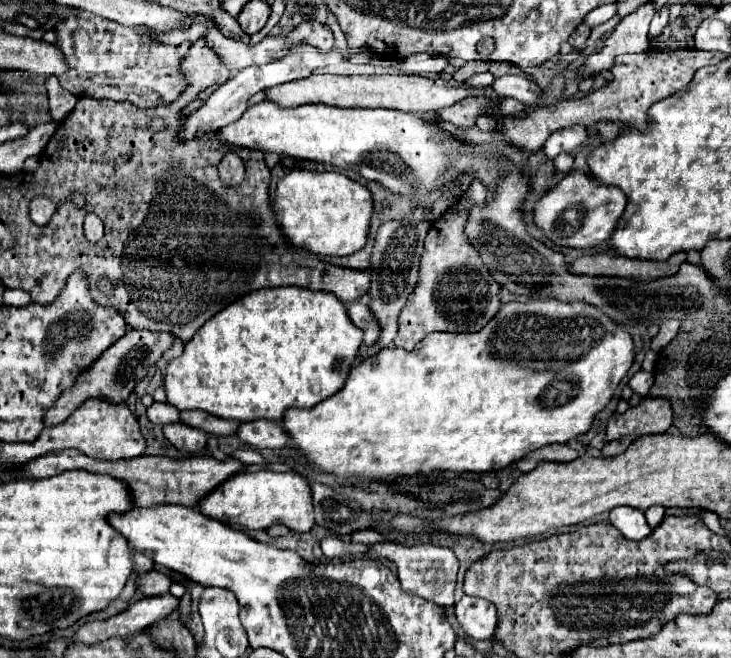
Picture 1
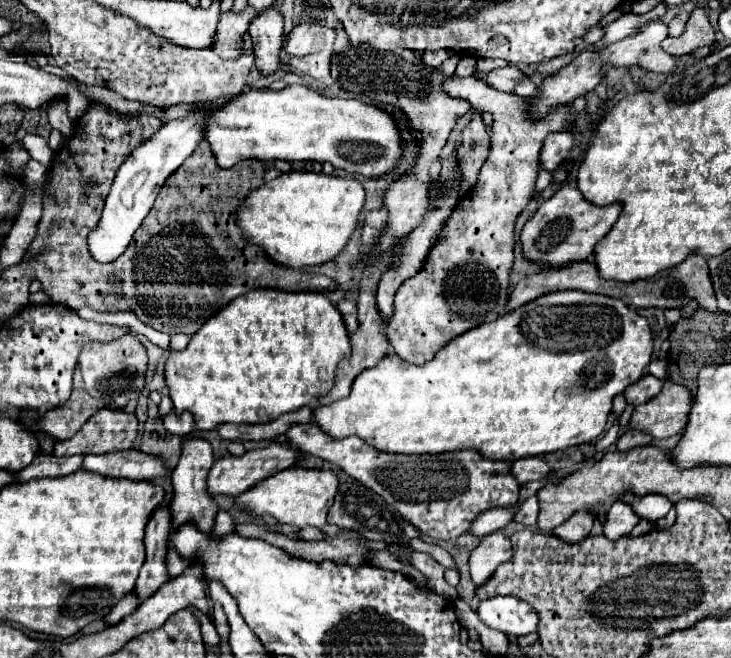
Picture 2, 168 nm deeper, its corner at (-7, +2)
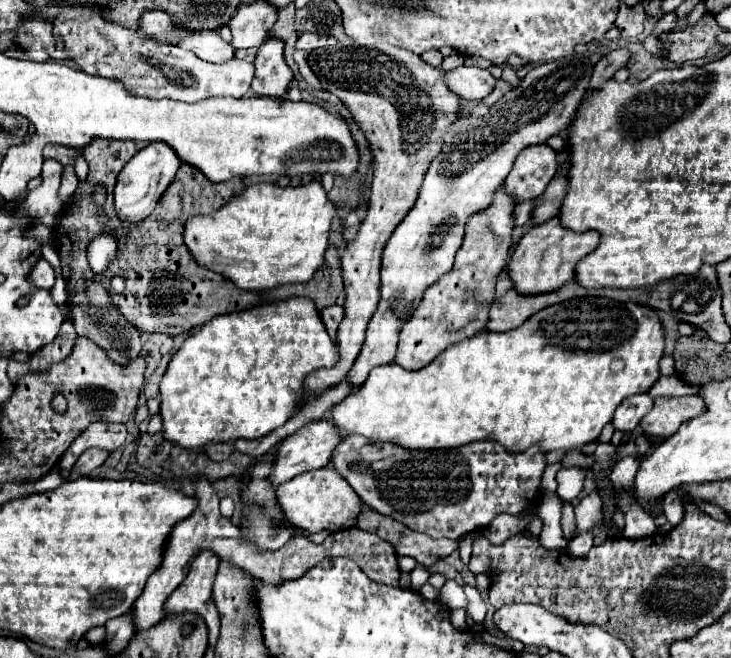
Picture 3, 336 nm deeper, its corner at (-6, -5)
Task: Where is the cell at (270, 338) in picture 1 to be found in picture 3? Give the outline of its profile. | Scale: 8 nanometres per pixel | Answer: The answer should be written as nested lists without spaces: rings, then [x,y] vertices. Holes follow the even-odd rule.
[[[291,297],[283,303],[279,303],[277,307],[267,307],[267,313],[259,313],[259,307],[255,309],[245,309],[245,311],[237,311],[237,313],[229,313],[229,315],[219,315],[211,321],[203,323],[199,329],[195,329],[193,333],[189,333],[189,337],[185,339],[185,343],[181,345],[181,349],[171,357],[167,371],[159,383],[159,391],[161,391],[161,419],[163,419],[163,439],[175,445],[181,445],[185,449],[197,449],[197,447],[205,447],[207,443],[229,443],[229,441],[237,441],[237,439],[259,439],[267,433],[271,433],[273,429],[281,427],[299,407],[299,399],[303,393],[303,379],[307,373],[321,369],[321,367],[333,367],[339,359],[337,353],[337,345],[331,341],[331,337],[327,335],[323,321],[319,317],[317,307],[313,305],[311,299],[305,297]]]

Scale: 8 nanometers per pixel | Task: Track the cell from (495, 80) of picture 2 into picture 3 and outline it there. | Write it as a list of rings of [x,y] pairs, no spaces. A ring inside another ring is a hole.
[[[457,67],[451,71],[445,71],[447,77],[447,87],[459,95],[459,99],[469,99],[469,101],[481,101],[487,97],[493,87],[495,87],[495,77],[487,69],[479,67]]]

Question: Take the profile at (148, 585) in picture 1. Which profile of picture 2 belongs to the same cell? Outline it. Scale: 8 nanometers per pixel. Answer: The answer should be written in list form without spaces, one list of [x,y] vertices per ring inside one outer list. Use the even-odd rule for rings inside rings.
[[[132,590],[132,592],[128,592],[128,596],[124,596],[124,598],[112,608],[112,612],[106,616],[106,620],[108,620],[110,624],[116,624],[116,622],[120,622],[122,618],[126,618],[128,614],[132,614],[132,612],[138,608],[138,604],[140,604],[140,600],[136,600],[136,590]]]

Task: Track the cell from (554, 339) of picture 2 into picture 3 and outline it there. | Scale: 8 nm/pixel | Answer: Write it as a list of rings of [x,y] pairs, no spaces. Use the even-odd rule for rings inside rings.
[[[583,297],[583,299],[571,299],[567,303],[557,303],[551,305],[535,315],[531,315],[531,319],[527,319],[521,327],[505,331],[505,333],[489,333],[489,331],[481,331],[479,335],[471,337],[471,339],[463,339],[463,343],[455,343],[455,347],[449,347],[447,351],[443,351],[443,355],[439,355],[439,359],[435,359],[435,363],[429,363],[427,367],[419,369],[419,371],[407,371],[397,363],[391,365],[381,365],[375,367],[367,381],[355,389],[349,397],[345,397],[341,403],[337,403],[331,409],[331,419],[335,423],[337,429],[341,429],[343,433],[359,433],[371,441],[391,441],[397,443],[401,447],[407,449],[449,449],[449,447],[459,447],[471,441],[483,441],[483,439],[491,439],[501,443],[507,451],[525,451],[531,445],[539,445],[545,451],[551,449],[579,449],[591,441],[595,441],[601,433],[601,429],[613,419],[615,409],[619,407],[619,403],[625,397],[637,395],[637,393],[647,393],[651,389],[651,385],[659,379],[659,359],[663,357],[665,351],[665,335],[663,335],[663,325],[661,319],[657,315],[655,309],[651,307],[643,307],[637,305],[633,301],[627,303],[619,303],[619,301],[611,301],[605,297]]]

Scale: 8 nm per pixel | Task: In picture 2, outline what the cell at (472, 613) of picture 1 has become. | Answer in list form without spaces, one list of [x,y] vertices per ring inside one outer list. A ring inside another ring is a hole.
[[[496,596],[490,600],[482,600],[476,612],[488,628],[500,630],[508,636],[536,632],[536,610],[514,596]]]

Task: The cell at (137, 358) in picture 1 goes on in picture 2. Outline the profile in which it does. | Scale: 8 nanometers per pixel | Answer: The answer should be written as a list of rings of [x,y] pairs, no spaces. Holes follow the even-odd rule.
[[[126,334],[108,344],[86,344],[76,364],[72,396],[60,408],[52,408],[50,412],[46,412],[36,424],[36,428],[52,436],[54,440],[68,440],[100,408],[116,408],[124,412],[134,412],[138,396],[144,388],[146,366],[148,366],[146,346],[132,334]]]

